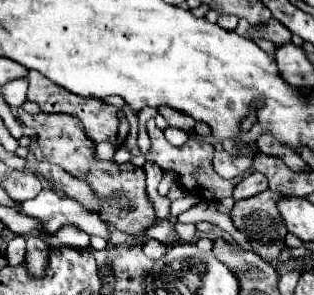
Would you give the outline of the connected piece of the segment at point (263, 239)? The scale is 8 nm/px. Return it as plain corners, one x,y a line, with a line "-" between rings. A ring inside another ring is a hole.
267,189
259,195
237,201
231,211
235,227
251,239
251,245
256,253
266,261
277,258
273,256
278,252
278,248
280,251
286,246
283,241
287,235
285,221
277,211
277,199
281,197
283,195
277,195
275,191
-
273,241
279,241
275,249
273,247
267,249
266,245
263,245

